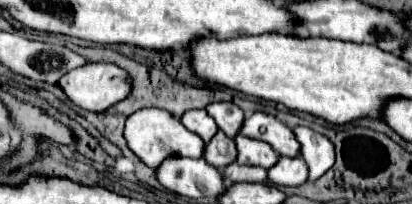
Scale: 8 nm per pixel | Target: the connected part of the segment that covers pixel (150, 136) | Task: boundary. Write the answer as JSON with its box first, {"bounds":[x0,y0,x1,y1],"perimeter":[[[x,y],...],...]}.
{"bounds":[125,109,205,169],"perimeter":[[[141,109],[133,113],[125,125],[125,139],[129,149],[151,169],[157,169],[157,165],[161,165],[165,157],[199,159],[203,157],[203,151],[205,151],[205,143],[201,141],[199,135],[187,131],[179,119],[175,119],[169,111],[161,111],[161,109]]]}

